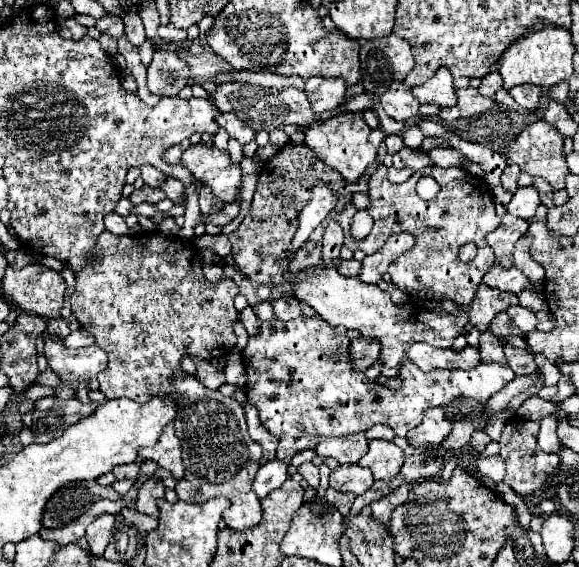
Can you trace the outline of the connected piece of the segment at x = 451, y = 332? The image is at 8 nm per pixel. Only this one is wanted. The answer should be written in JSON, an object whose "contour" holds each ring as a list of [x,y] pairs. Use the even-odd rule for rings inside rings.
{"contour":[[[314,269],[314,271],[306,271],[306,277],[302,281],[298,281],[296,277],[288,277],[296,289],[296,297],[304,303],[308,303],[316,313],[322,315],[324,321],[328,321],[330,325],[338,327],[346,327],[346,329],[358,329],[360,335],[364,339],[370,341],[378,341],[380,343],[380,361],[386,367],[398,367],[402,355],[406,353],[406,349],[416,343],[416,341],[424,341],[432,347],[440,347],[440,349],[452,349],[452,341],[462,333],[462,329],[468,323],[468,313],[464,309],[456,311],[456,313],[432,313],[420,305],[394,305],[390,301],[390,293],[382,291],[378,285],[368,285],[358,281],[356,277],[344,277],[340,275],[336,269]]]}

